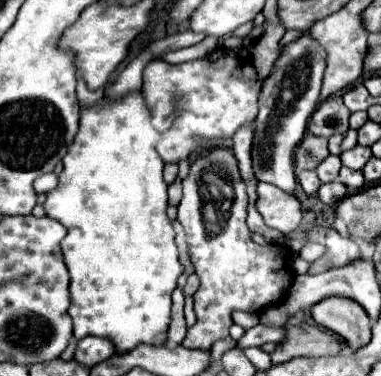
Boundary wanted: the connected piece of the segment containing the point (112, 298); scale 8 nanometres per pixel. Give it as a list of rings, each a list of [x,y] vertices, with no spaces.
[[[142,90],[136,92],[128,92],[120,98],[100,98],[98,102],[94,102],[92,106],[82,106],[80,108],[80,128],[76,132],[74,142],[68,148],[68,154],[64,156],[62,164],[64,170],[58,176],[58,188],[46,194],[44,200],[44,212],[48,218],[56,218],[58,222],[62,222],[68,230],[66,238],[62,240],[62,254],[64,254],[64,262],[66,268],[70,272],[70,298],[72,298],[72,306],[70,306],[70,318],[74,322],[74,338],[84,338],[84,336],[106,336],[114,342],[116,352],[128,352],[134,346],[138,346],[140,342],[146,344],[154,344],[154,336],[168,330],[168,318],[170,318],[170,294],[172,290],[178,286],[178,276],[184,272],[184,266],[180,264],[180,254],[178,254],[178,246],[174,240],[174,228],[172,222],[166,216],[166,208],[168,208],[168,184],[164,182],[164,162],[156,152],[156,144],[160,142],[162,134],[166,132],[168,126],[154,126],[154,116],[144,100]]]

